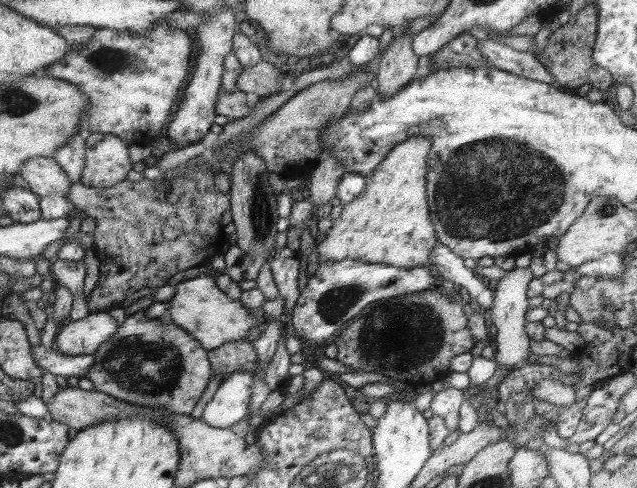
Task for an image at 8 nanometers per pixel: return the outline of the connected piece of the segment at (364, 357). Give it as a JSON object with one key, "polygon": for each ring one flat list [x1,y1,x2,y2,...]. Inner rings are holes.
{"polygon":[[440,288,409,294,382,300,380,305,369,304,369,308,346,325,341,336,333,342,337,347,337,356,333,359,358,372,381,373,419,390,447,377,451,359,471,352,475,346,475,337,467,328,461,302,452,302]]}

